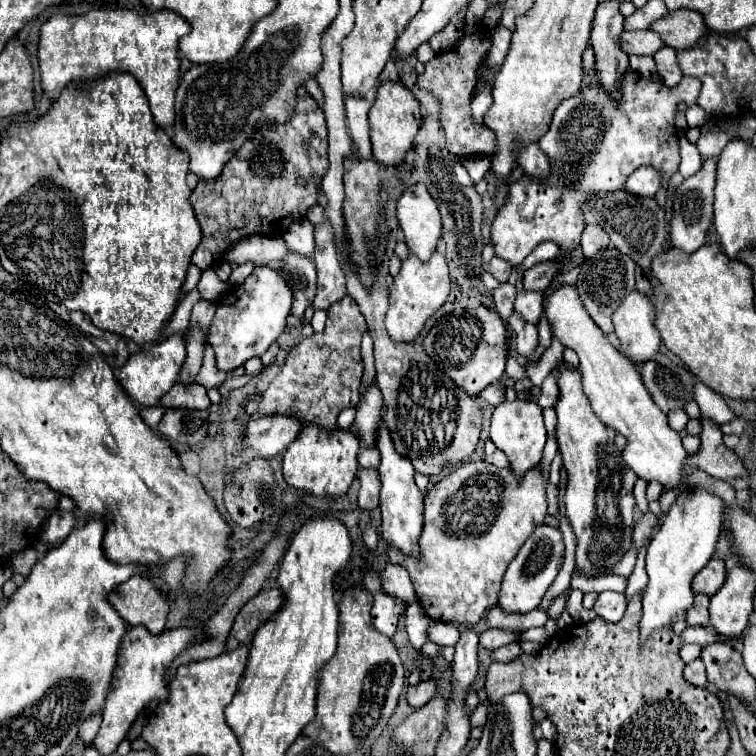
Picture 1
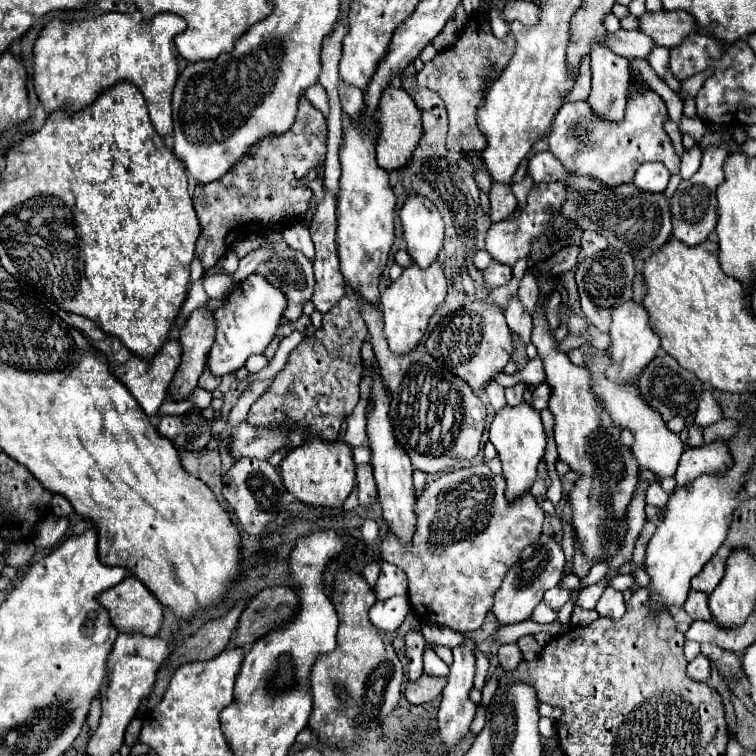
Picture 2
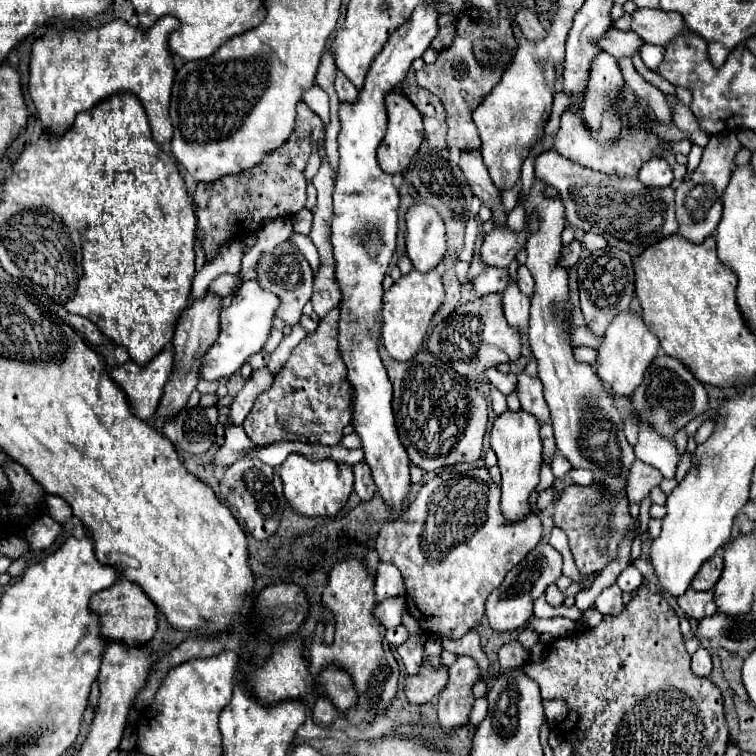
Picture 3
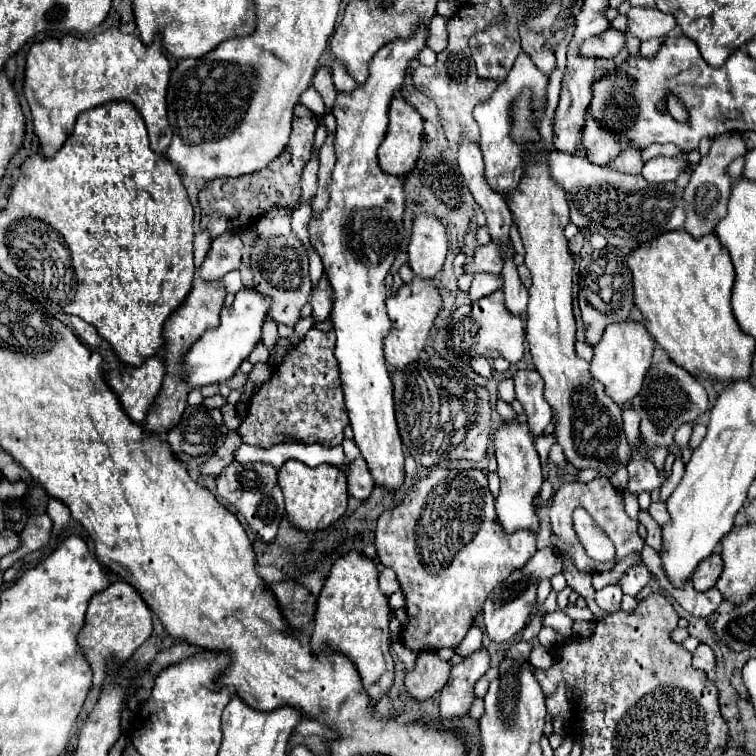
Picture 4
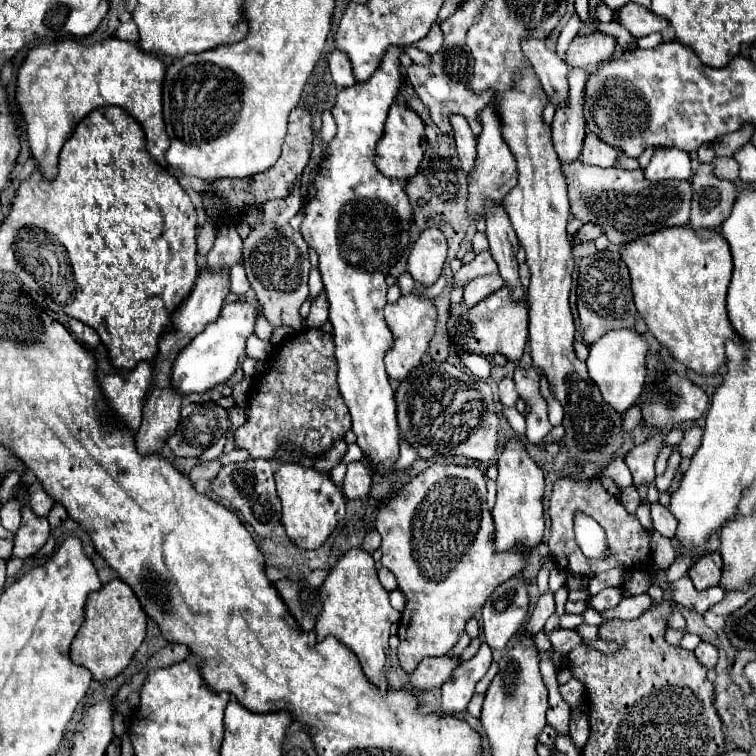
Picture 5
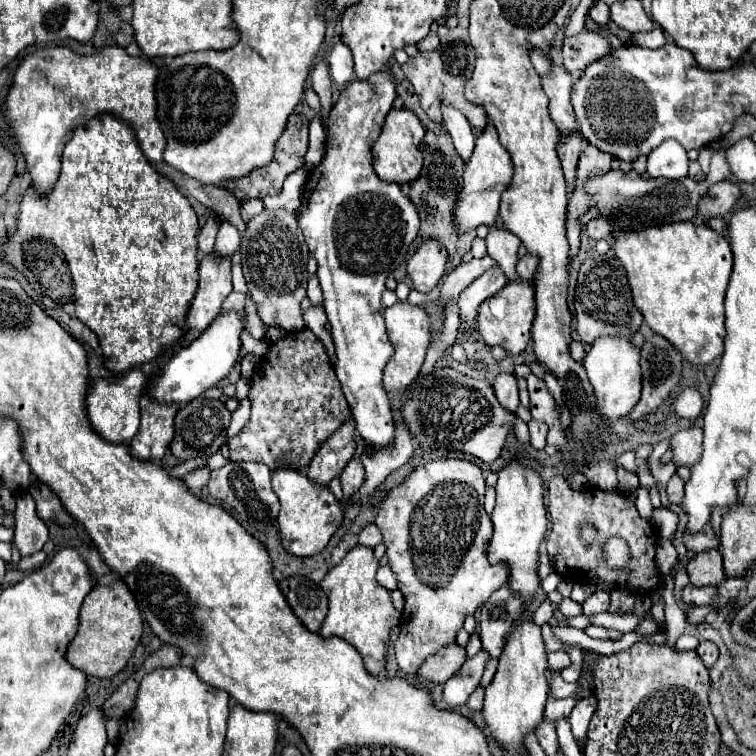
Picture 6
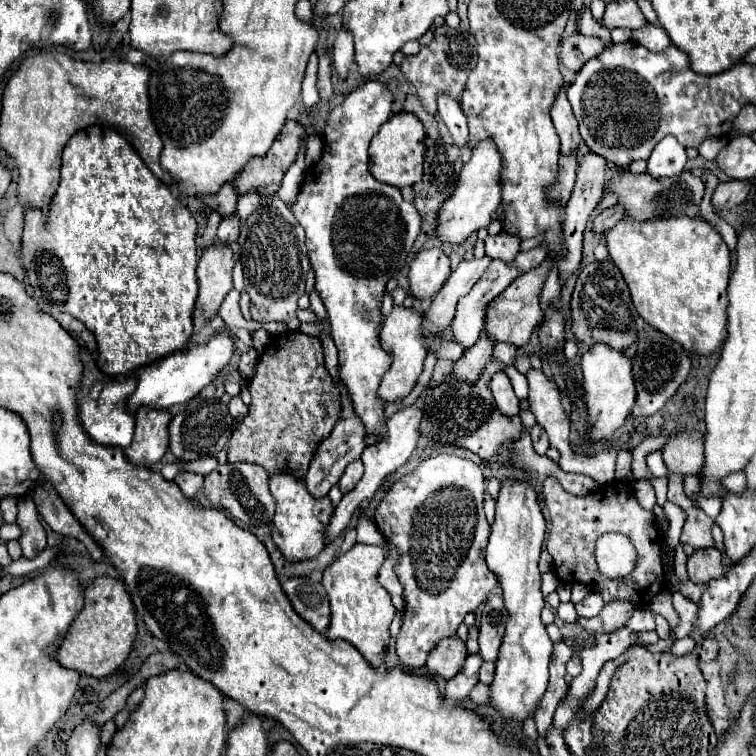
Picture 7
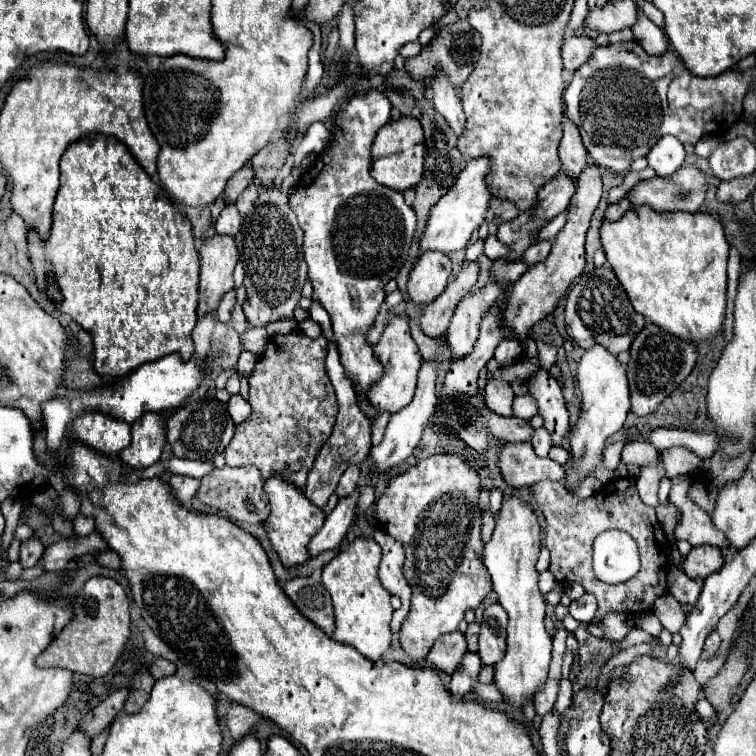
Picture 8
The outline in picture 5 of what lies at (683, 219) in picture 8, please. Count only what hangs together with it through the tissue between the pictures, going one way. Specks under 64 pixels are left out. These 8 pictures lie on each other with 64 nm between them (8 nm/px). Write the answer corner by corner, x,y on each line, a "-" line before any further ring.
690,226
664,228
626,244
622,260
630,270
638,314
656,340
686,368
704,376
718,372
726,364
724,342
734,336
726,314
732,256
724,236
716,230
694,230

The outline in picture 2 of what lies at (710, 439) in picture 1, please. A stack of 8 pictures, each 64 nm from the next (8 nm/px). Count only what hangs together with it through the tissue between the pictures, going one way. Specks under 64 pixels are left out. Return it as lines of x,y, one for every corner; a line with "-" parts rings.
714,440
710,444
700,446
700,448
686,448
684,456
680,458
678,472
674,476
676,482
678,482
675,490
690,484
700,474
722,472
730,464
732,464
732,458
730,458
726,446
720,440

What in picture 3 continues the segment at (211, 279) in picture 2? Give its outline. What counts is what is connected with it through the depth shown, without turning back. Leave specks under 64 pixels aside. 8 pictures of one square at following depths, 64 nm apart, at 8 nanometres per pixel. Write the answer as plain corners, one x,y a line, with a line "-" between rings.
224,274
224,276
218,276
218,278
210,284
210,288
212,288
214,292
218,292
220,296
228,296
228,294
234,294
236,288
240,288
240,284
242,284
242,280
240,280
238,274

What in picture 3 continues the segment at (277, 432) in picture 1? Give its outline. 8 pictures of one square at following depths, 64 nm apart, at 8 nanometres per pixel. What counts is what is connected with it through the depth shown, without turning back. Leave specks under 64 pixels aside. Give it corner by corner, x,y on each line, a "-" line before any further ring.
228,426
224,436
226,436
224,446
220,446
220,450
210,460
210,464
214,468
228,468
232,462
240,460
244,456
244,452
254,448
252,440
244,434
242,426

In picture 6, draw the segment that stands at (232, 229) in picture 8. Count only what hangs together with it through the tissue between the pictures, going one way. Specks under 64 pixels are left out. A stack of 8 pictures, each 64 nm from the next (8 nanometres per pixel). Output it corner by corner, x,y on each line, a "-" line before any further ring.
222,222
220,230
218,230
218,236
216,236
214,254
230,258
238,248
240,248
240,232
238,232
238,228
234,224
230,224
230,222

